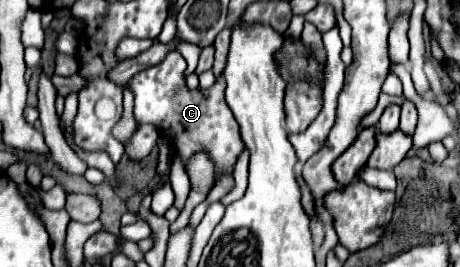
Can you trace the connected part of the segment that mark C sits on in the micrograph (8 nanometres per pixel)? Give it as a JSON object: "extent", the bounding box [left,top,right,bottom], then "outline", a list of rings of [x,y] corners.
{"extent":[128,50,245,176],"outline":[[[174,50],[170,52],[160,66],[152,66],[148,70],[138,72],[128,84],[134,90],[134,118],[138,124],[158,124],[160,130],[168,130],[170,144],[180,150],[182,162],[188,160],[192,152],[198,148],[206,148],[216,162],[216,176],[222,168],[232,172],[232,164],[245,144],[240,140],[238,122],[226,106],[224,91],[226,83],[222,77],[210,88],[189,90],[184,79],[186,60]]]}

